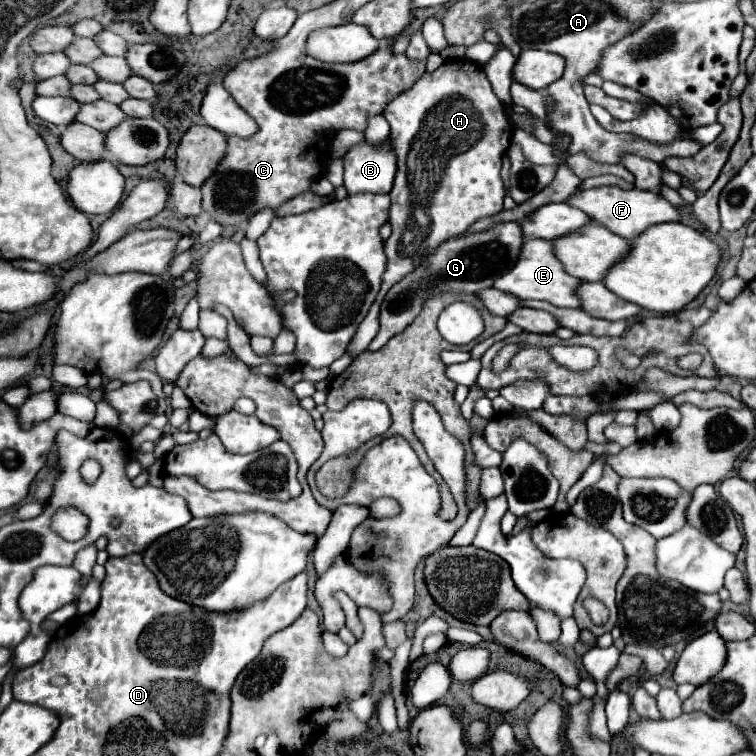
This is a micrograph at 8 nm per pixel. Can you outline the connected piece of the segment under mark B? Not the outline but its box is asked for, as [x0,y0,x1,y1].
[344,138,398,194]

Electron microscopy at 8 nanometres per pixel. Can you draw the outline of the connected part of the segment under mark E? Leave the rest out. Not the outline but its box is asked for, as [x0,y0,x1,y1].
[494,240,580,308]

